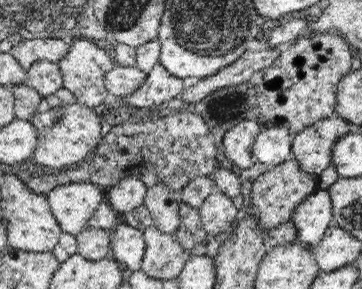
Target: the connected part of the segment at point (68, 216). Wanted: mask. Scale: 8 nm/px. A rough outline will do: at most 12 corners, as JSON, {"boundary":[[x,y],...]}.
{"boundary":[[91,182],[54,187],[45,196],[64,233],[78,235],[106,201]]}

